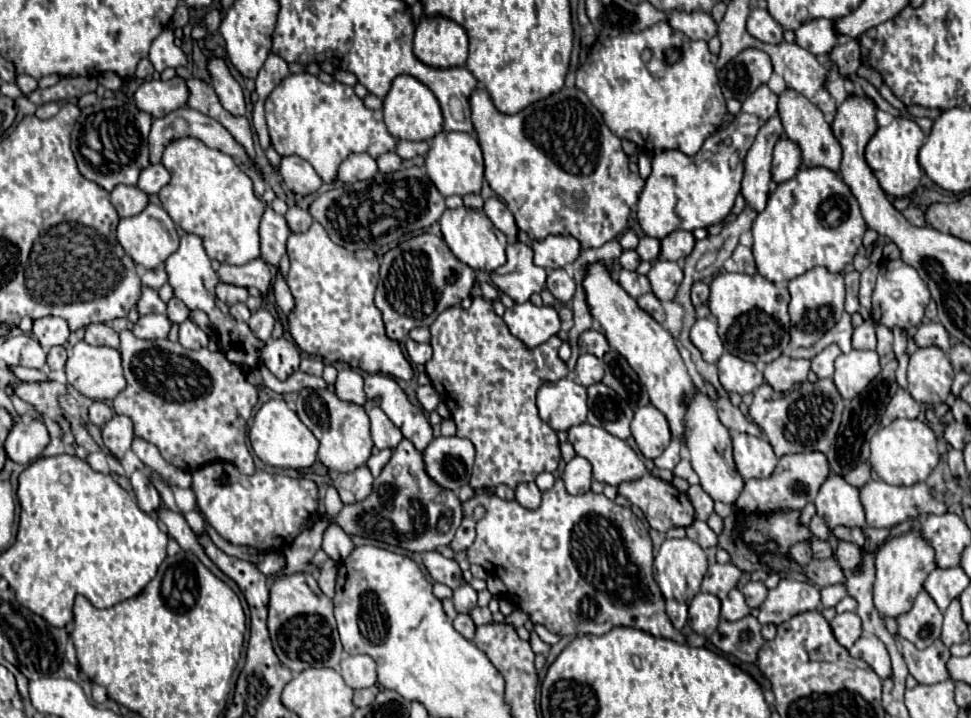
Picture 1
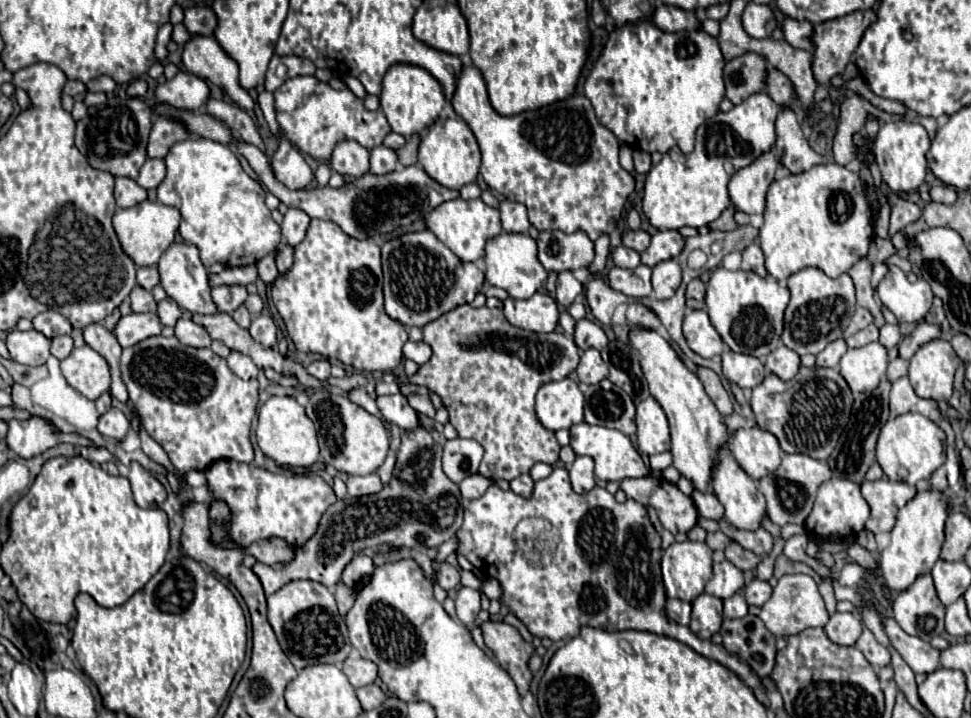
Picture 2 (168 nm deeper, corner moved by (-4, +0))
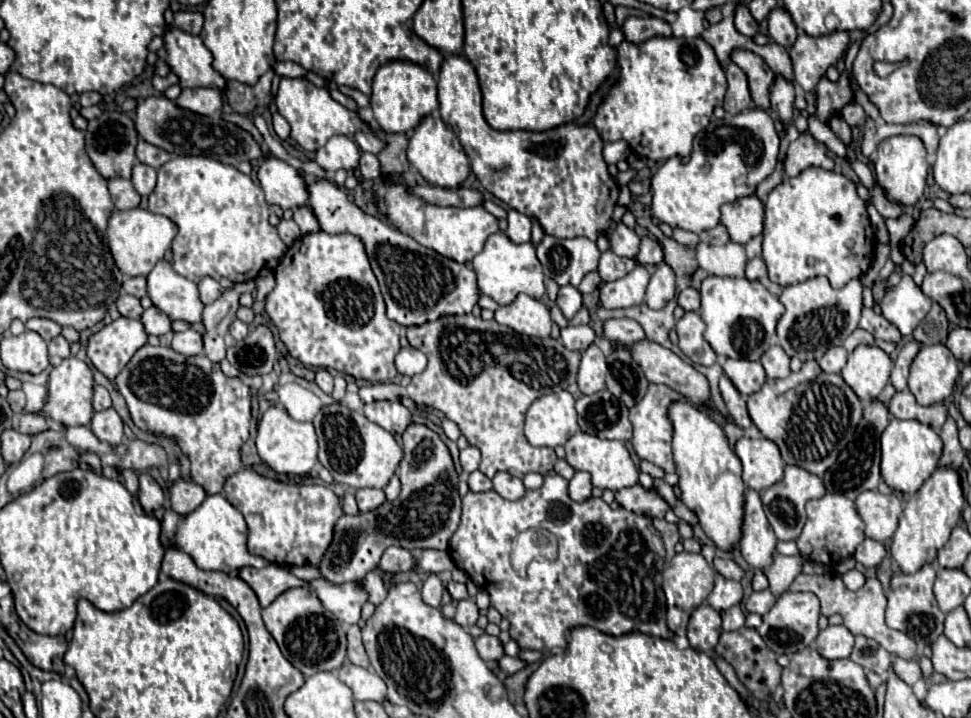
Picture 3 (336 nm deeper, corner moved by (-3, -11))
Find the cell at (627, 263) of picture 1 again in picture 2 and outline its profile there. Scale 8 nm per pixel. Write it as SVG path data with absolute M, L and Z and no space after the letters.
M621 245L621 247L617 247L613 251L613 261L615 261L617 267L625 267L625 269L635 269L637 265L641 265L639 253L629 249L629 247L625 247L625 245Z

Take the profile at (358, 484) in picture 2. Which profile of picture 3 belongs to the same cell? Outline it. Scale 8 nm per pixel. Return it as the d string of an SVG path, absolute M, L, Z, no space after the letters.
M362 488L362 490L356 490L356 502L358 502L360 512L372 512L380 504L384 504L384 500L386 500L384 490L378 490L378 488Z

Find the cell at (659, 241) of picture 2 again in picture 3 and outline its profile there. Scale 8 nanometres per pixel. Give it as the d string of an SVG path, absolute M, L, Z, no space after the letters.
M642 236L636 260L642 266L658 266L658 264L662 264L664 262L664 252L662 252L662 246L658 244L658 240L654 240L650 236Z

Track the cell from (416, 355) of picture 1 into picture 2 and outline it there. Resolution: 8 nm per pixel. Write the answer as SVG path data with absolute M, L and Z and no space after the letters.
M407 341L405 347L403 347L403 355L405 355L405 359L413 359L415 363L423 365L423 363L429 361L429 357L431 357L431 349L429 349L429 345L423 343L423 341L419 341L419 343L415 343L415 341Z

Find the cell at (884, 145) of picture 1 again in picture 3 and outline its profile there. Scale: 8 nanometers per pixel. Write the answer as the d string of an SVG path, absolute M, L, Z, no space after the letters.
M892 136L880 142L876 152L876 182L886 190L886 196L898 204L914 206L926 188L926 148L916 136Z

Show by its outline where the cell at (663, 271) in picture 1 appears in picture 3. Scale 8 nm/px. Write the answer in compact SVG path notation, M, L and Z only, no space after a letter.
M658 264L650 276L650 284L646 290L646 302L650 308L660 310L676 296L674 286L674 270L668 264Z

